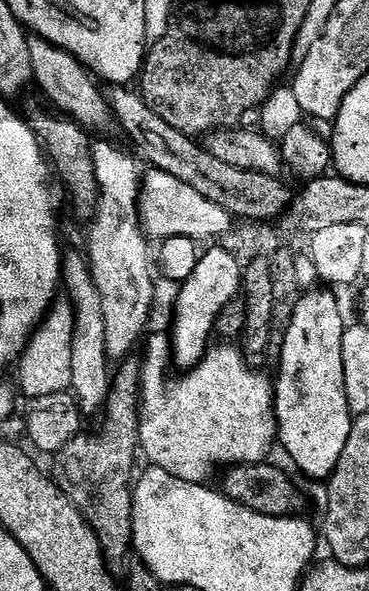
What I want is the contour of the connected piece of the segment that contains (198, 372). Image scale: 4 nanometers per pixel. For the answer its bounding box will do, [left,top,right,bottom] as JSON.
[140,333,278,485]

